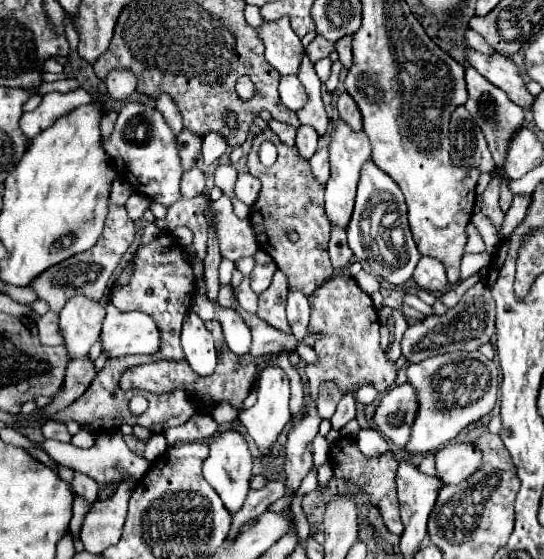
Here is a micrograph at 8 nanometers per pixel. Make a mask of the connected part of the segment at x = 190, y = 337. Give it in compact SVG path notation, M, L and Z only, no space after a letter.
M187 312L183 320L183 332L181 332L181 344L187 362L191 368L201 374L213 374L215 364L217 364L217 352L213 344L211 332L205 328L205 322L195 314Z

